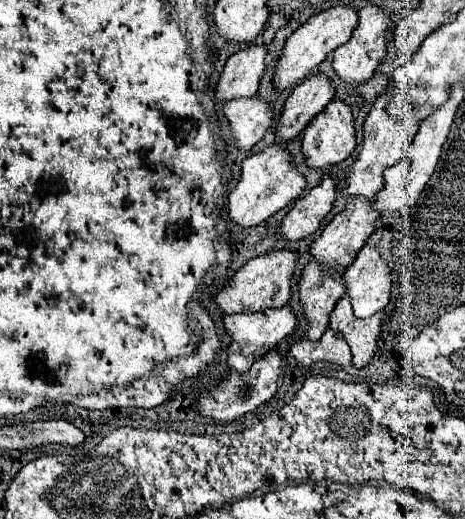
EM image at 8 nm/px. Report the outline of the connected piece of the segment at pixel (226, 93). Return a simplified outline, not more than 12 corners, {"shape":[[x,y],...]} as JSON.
{"shape":[[266,46],[228,58],[216,98],[256,96]]}

